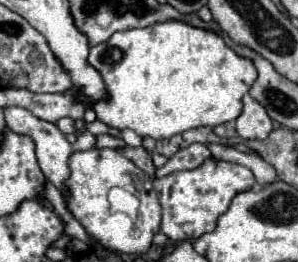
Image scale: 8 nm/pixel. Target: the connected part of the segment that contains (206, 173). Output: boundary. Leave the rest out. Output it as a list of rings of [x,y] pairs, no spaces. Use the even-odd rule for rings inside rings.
[[[209,157],[199,165],[197,169],[187,169],[187,171],[177,171],[161,179],[153,179],[153,187],[157,191],[161,209],[163,209],[163,221],[161,221],[161,231],[173,241],[193,241],[201,237],[207,231],[215,229],[217,217],[227,211],[231,205],[231,199],[247,189],[255,189],[257,181],[253,173],[237,163],[227,163],[215,157]]]

